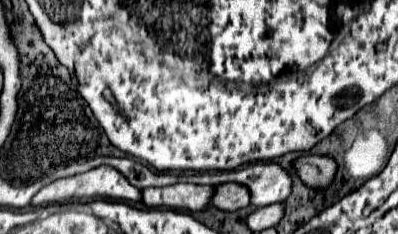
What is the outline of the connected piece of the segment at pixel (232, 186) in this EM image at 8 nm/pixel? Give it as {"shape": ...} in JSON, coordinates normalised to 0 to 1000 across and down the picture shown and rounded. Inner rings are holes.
{"shape":[[[563,782],[543,799],[533,876],[558,902],[598,902],[628,876],[628,816],[618,791],[603,782]]]}

